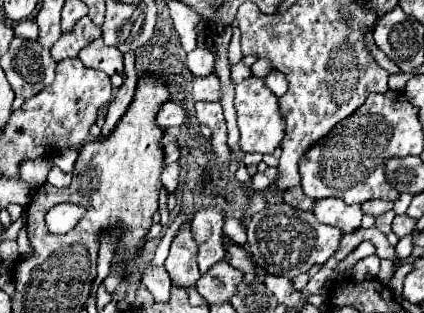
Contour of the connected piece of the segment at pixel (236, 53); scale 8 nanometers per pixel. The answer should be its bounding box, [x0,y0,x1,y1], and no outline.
[230,20,242,65]

